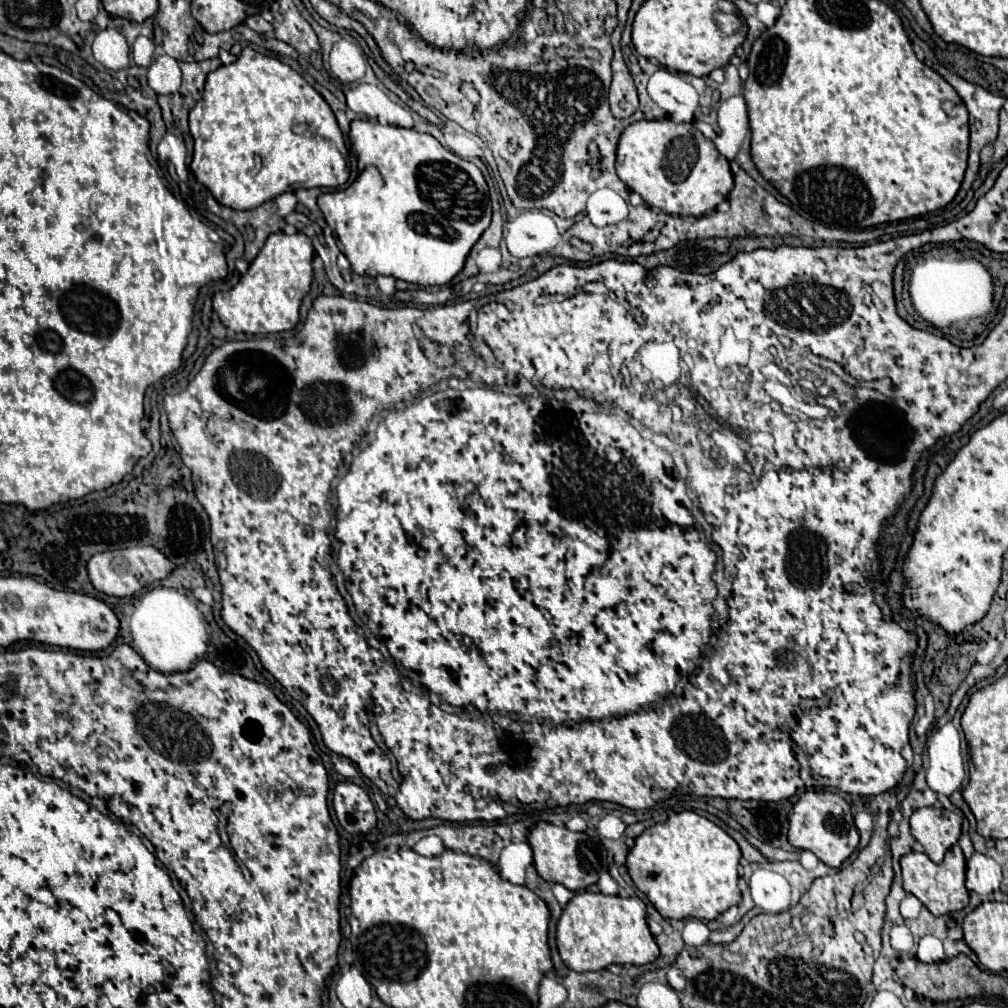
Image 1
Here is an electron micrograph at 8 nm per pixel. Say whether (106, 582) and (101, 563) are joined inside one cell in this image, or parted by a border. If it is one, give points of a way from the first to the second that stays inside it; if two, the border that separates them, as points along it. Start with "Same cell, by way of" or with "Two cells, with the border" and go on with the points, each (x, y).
Same cell, by way of (108, 580)

